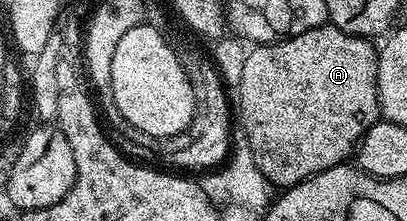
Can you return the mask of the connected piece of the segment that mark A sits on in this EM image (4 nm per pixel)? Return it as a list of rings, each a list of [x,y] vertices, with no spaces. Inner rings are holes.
[[[326,24],[281,42],[257,44],[245,55],[241,93],[241,122],[259,172],[275,188],[288,188],[350,161],[357,143],[379,120],[377,50],[368,38]]]

